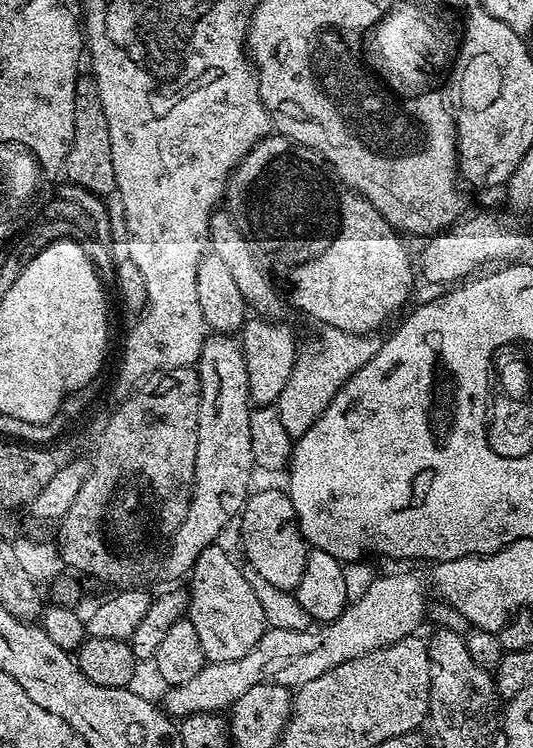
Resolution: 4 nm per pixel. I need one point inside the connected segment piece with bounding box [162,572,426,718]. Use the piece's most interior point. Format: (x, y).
(393, 606)

